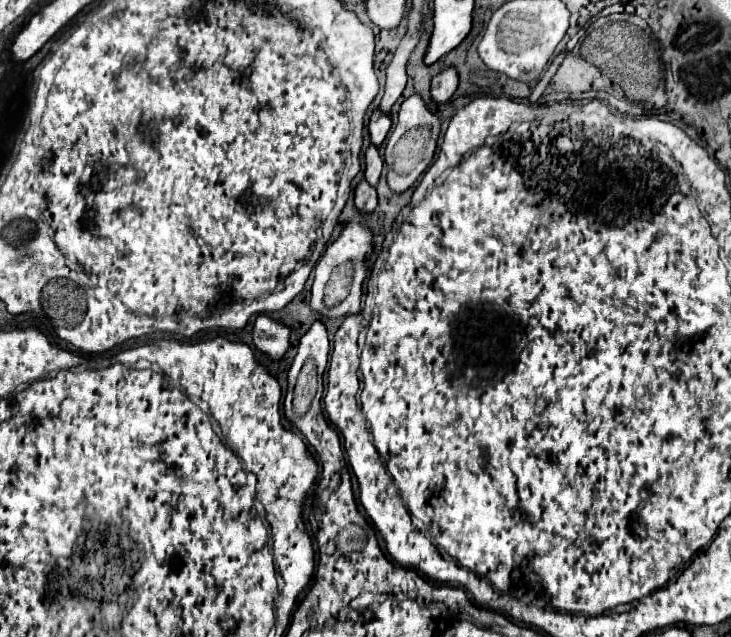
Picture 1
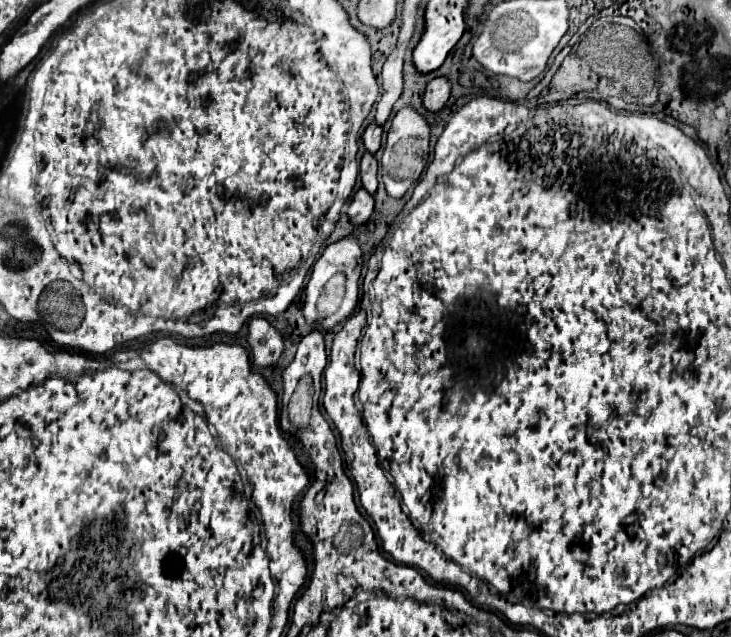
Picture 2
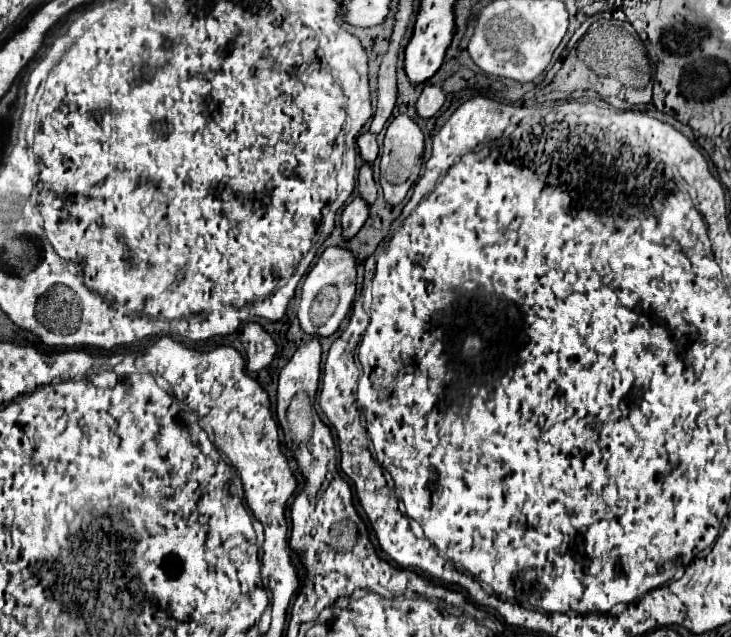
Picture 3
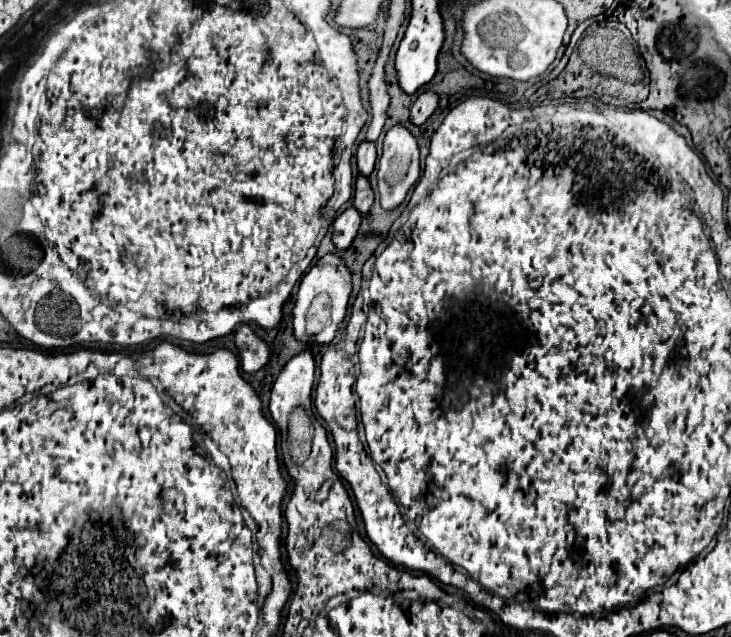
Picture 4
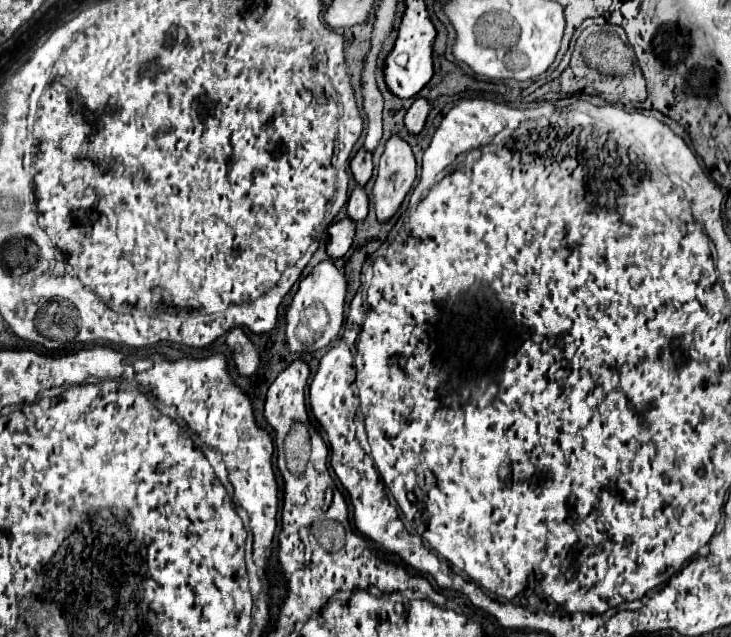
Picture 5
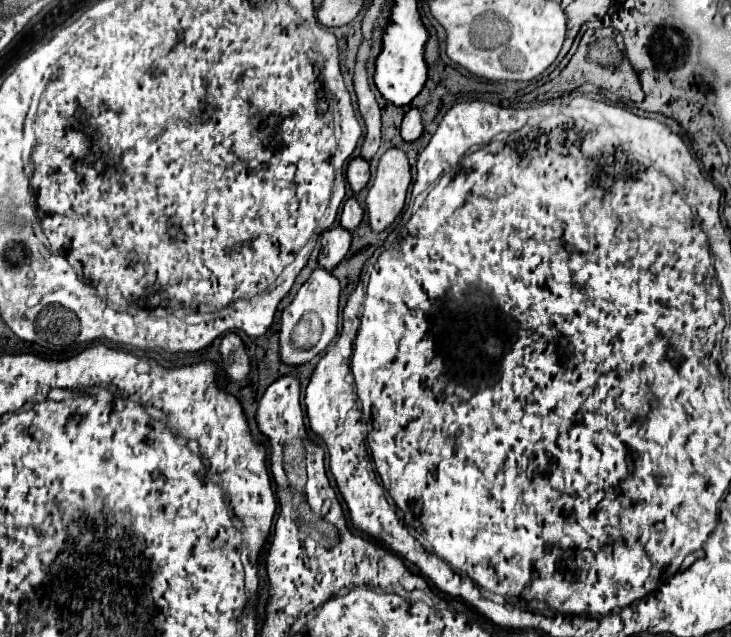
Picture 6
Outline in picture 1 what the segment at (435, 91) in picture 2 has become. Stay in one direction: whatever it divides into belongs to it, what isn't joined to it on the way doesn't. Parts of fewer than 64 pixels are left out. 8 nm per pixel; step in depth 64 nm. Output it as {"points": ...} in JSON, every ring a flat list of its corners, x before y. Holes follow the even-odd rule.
{"points":[[446,68,438,76,432,78,430,98,436,104,444,104,444,102,448,102,448,98,454,94,456,88,458,88,458,74,454,68]]}

